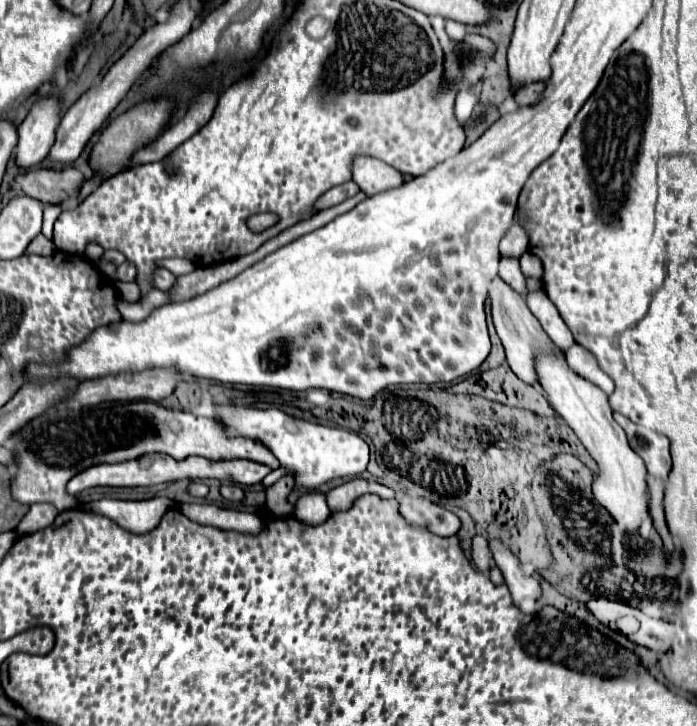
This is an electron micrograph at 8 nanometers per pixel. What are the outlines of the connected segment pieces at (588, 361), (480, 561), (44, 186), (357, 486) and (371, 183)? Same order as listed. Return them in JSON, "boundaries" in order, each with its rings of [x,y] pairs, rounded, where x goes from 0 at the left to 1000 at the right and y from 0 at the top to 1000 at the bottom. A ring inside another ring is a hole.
{"boundaries":[[[[825,472],[811,485],[816,506],[839,521],[859,532],[871,545],[879,540],[879,523],[859,507],[855,493],[842,481]]],[[[681,738],[679,741],[679,771],[681,771],[681,780],[690,785],[690,788],[702,788],[704,782],[704,758],[702,758],[702,749],[693,738]]],[[[47,231],[22,245],[27,259],[53,273],[62,281],[88,281],[96,273],[108,273],[113,256],[122,251],[122,242],[110,231]]],[[[506,658],[501,664],[492,664],[489,669],[481,669],[478,675],[469,678],[469,694],[472,694],[475,705],[495,702],[518,680],[541,680],[541,664],[538,661],[521,661],[521,658]]],[[[512,215],[506,218],[504,226],[504,242],[506,251],[515,253],[515,259],[521,264],[527,264],[527,270],[535,270],[547,262],[572,256],[578,251],[578,240],[564,234],[558,226],[532,218],[532,215]]]]}

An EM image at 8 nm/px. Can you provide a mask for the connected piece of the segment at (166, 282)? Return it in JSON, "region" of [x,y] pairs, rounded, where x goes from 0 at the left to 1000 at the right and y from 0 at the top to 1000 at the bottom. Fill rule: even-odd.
{"region":[[[225,369],[222,377],[220,377],[220,383],[217,383],[217,388],[220,388],[222,397],[240,402],[251,391],[251,380],[242,372],[237,372],[237,369]]]}

